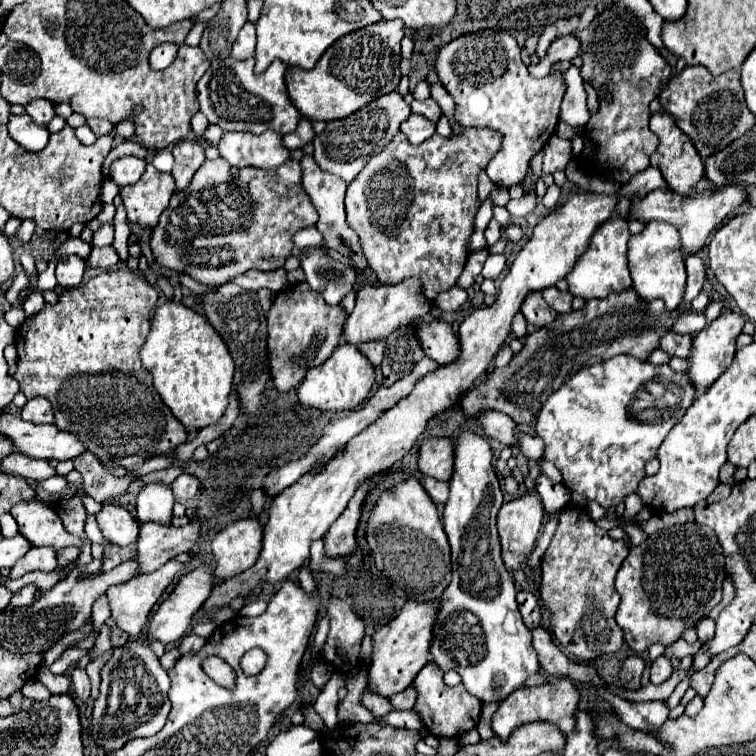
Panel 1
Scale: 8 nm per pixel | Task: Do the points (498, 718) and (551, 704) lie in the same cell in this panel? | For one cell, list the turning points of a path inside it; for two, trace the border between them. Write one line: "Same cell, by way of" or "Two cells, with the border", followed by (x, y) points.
Same cell, by way of (522, 706)

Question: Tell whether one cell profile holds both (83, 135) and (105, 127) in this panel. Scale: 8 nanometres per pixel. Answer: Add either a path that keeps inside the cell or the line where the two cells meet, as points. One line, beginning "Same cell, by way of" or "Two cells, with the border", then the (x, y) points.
Two cells, with the border (86, 124), (91, 128), (91, 131), (93, 131), (93, 133), (95, 133), (95, 135), (98, 138)

